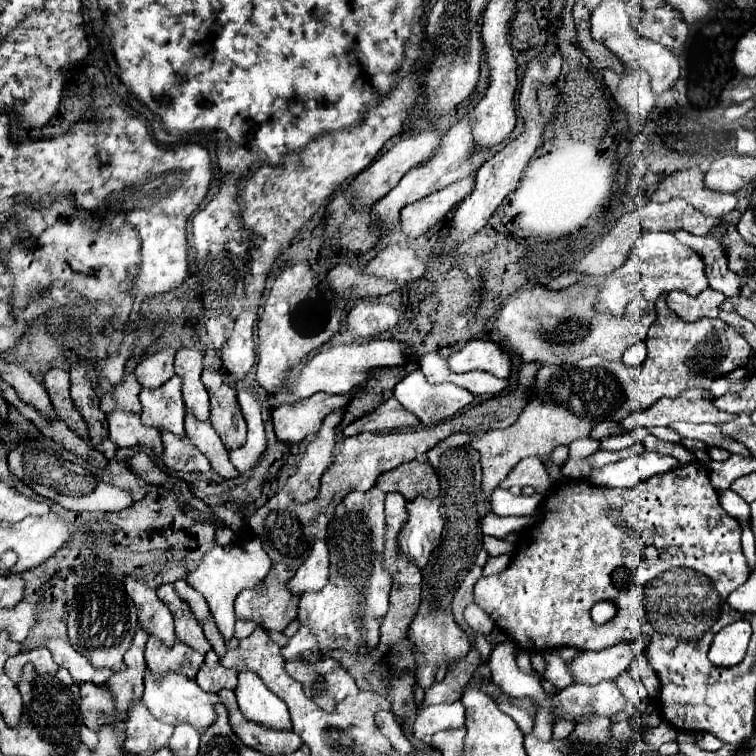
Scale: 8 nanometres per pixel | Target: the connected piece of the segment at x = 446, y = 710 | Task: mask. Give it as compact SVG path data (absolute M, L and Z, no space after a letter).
M456 700L452 704L434 704L422 708L412 724L412 734L416 740L430 742L430 738L436 732L462 726L464 726L464 704Z

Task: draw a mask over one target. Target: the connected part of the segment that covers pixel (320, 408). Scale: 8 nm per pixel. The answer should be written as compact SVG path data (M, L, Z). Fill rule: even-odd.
M316 392L316 396L310 396L306 400L284 404L272 414L276 436L284 442L300 442L308 434L320 430L326 414L346 408L346 404L348 398L328 396L324 392Z

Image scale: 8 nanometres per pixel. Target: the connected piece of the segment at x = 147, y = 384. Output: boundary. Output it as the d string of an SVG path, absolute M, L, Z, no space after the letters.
M166 348L152 356L142 358L142 362L136 366L136 380L142 384L142 388L160 388L168 382L168 378L174 376L174 350Z

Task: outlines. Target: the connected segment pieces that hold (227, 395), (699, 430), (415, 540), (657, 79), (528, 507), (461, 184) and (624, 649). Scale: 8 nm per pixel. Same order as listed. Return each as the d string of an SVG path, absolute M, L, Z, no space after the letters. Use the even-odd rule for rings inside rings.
M204 370L202 382L210 394L210 422L228 450L236 450L246 442L244 416L240 412L236 390L230 388L220 372Z
M674 424L672 430L680 432L684 438L692 438L692 440L704 440L708 446L720 446L724 442L736 442L732 436L724 434L718 426L714 424Z
M416 498L406 502L408 520L398 532L398 548L404 558L408 558L418 568L424 568L432 550L440 544L442 536L442 516L436 500Z
M612 36L604 44L630 68L644 68L650 74L654 94L662 94L678 80L678 56L664 46L640 36Z
M496 488L490 496L492 512L498 516L532 516L540 508L542 496L534 494L530 498L526 496L512 496L510 490Z
M472 178L458 180L450 184L448 188L442 188L410 206L406 206L400 212L400 230L406 234L408 240L416 240L424 236L434 224L438 224L450 208L460 204L470 192L474 184Z
M622 642L598 652L584 650L580 652L580 656L576 656L576 660L572 658L568 662L568 668L574 676L574 682L594 686L602 680L616 680L616 676L620 676L630 668L632 660L634 652L630 644Z

